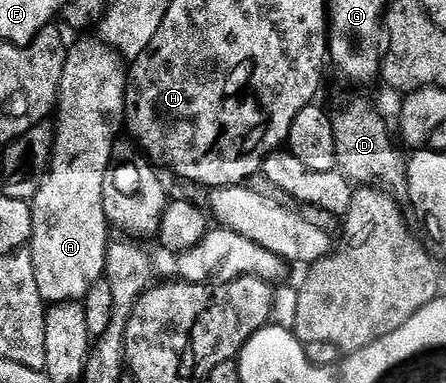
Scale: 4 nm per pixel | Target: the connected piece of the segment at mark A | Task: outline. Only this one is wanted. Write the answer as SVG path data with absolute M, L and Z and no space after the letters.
M95 39L95 41L78 41L75 45L69 46L64 71L60 79L58 88L58 100L56 102L56 117L58 121L54 125L54 153L50 156L50 167L48 175L43 177L33 202L30 206L32 211L32 235L30 236L29 251L32 255L32 263L36 267L36 287L40 287L40 295L43 301L47 303L57 303L59 301L77 301L81 302L82 298L88 295L88 291L97 281L103 280L106 272L106 250L109 249L112 240L112 226L104 215L104 175L112 163L114 156L114 146L119 140L120 130L124 125L126 116L126 82L128 80L127 70L124 68L124 61L119 54L115 53L105 41Z

